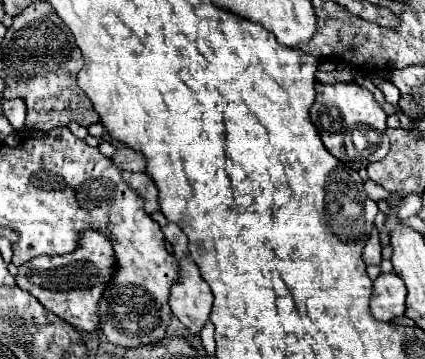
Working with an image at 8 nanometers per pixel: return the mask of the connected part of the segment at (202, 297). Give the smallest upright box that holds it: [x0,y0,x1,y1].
[162,222,212,336]

